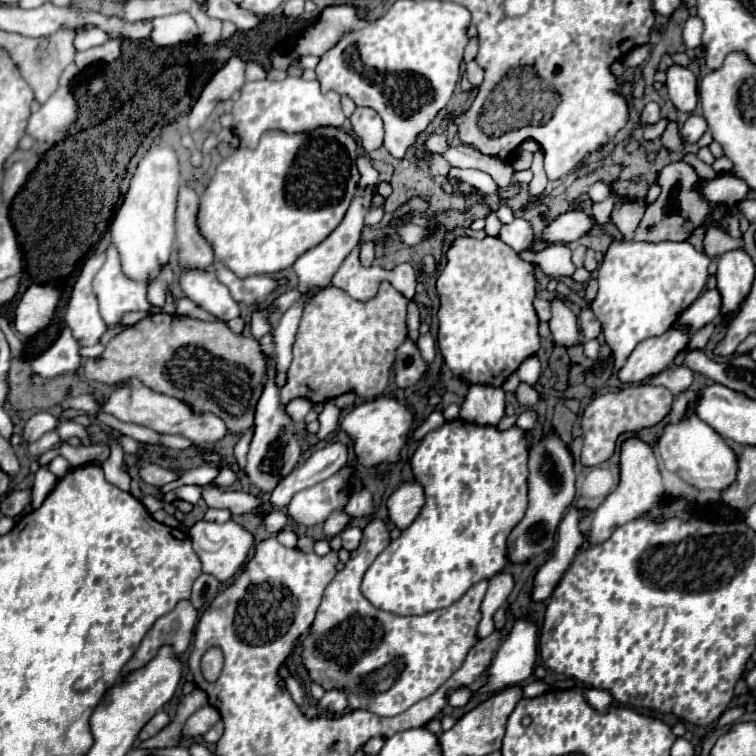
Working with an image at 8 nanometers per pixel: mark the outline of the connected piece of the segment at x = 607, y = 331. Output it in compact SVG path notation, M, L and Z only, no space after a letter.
M613 240L599 270L597 270L597 282L599 292L595 300L591 302L591 310L597 316L597 320L603 326L603 336L609 348L615 354L615 370L625 362L625 358L635 350L635 346L647 338L655 338L659 334L665 334L677 316L695 302L695 298L703 292L707 284L707 266L711 258L707 254L695 250L689 242L627 242L627 240Z

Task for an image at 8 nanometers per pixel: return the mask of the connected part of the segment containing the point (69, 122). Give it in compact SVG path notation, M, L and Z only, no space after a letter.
M59 88L29 120L29 126L27 126L27 134L31 134L33 138L41 140L41 142L49 142L49 144L55 144L59 142L61 138L65 138L67 130L71 126L75 126L77 122L77 102L71 94L69 88Z

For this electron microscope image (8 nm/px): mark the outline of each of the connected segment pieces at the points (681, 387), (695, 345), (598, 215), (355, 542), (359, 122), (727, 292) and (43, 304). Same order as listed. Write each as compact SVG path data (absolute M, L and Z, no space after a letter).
M679 366L675 370L665 370L661 372L659 376L651 378L649 380L651 384L661 384L665 388L671 390L671 394L679 394L679 392L685 392L691 382L693 382L693 372L687 368L687 366Z
M707 324L707 326L703 326L701 330L697 330L697 332L689 338L689 344L687 344L687 348L685 348L681 354L689 352L689 350L701 350L701 348L705 348L705 344L707 344L709 336L713 334L713 330L715 330L715 324Z
M611 192L609 194L609 198L607 200L603 200L603 202L593 202L593 218L597 220L597 224L605 224L607 222L607 216L611 214L611 210L613 210L613 206L615 206L615 198L619 198L619 194L617 192Z
M349 526L341 532L341 538L343 538L343 548L345 550L355 550L361 542L361 528L357 526Z
M355 108L351 116L353 132L361 140L363 152L373 152L383 146L383 120L371 108Z
M733 250L719 256L717 268L717 290L721 294L721 318L735 316L739 306L745 302L753 280L755 266L745 250Z
M31 284L15 308L13 328L25 338L35 336L53 324L59 306L59 292L53 286Z

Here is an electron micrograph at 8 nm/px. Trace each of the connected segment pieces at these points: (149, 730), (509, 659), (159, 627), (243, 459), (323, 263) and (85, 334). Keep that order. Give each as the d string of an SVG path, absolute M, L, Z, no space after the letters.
M157 712L157 714L155 714L155 716L145 724L145 728L141 730L139 740L149 740L149 738L155 736L157 732L161 732L167 724L169 724L169 716L167 716L165 712Z
M517 620L507 640L501 644L489 668L489 682L481 690L501 690L521 684L533 674L537 656L537 628L527 620Z
M181 600L171 612L167 612L163 618L159 618L153 624L153 628L143 638L139 650L123 668L121 676L127 676L131 670L145 666L163 644L171 644L177 654L183 654L191 640L195 624L197 624L195 606L191 604L191 600Z
M249 428L249 430L241 436L241 440L237 442L237 446L235 446L235 458L237 458L237 466L239 466L241 472L243 472L245 466L247 466L247 448L249 448L249 438L251 438L251 434L253 434L253 428Z
M371 186L365 188L365 194L361 194L361 192L357 190L357 192L355 192L355 198L353 198L351 204L349 204L349 210L347 210L343 222L341 222L321 244L317 244L315 248L307 250L303 256L297 258L297 262L293 264L293 270L295 270L295 274L299 276L299 290L301 290L303 294L307 294L307 292L315 294L315 292L323 290L325 286L329 286L331 276L339 270L339 266L341 266L343 260L351 254L351 250L361 242L361 230L363 230L363 226L365 226L365 214L367 214L369 208L371 208L371 200L373 200L373 198L371 198Z
M97 250L87 258L87 262L81 268L81 274L73 286L71 300L67 304L65 324L71 328L79 346L97 344L101 334L107 330L105 322L99 316L97 296L93 294L93 286L91 286L95 274L103 266L105 258L107 258L105 250Z

